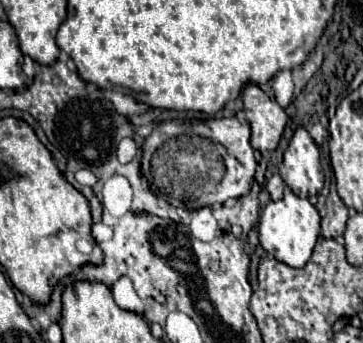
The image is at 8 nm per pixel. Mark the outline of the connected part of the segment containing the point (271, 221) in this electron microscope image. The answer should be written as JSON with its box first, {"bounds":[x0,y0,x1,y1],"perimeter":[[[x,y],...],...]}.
{"bounds":[259,189,319,267],"perimeter":[[[291,189],[285,191],[281,201],[271,201],[261,211],[259,221],[259,243],[267,253],[271,253],[275,259],[283,261],[289,267],[303,267],[315,247],[315,241],[319,237],[319,213],[317,209],[307,201],[297,197]]]}

